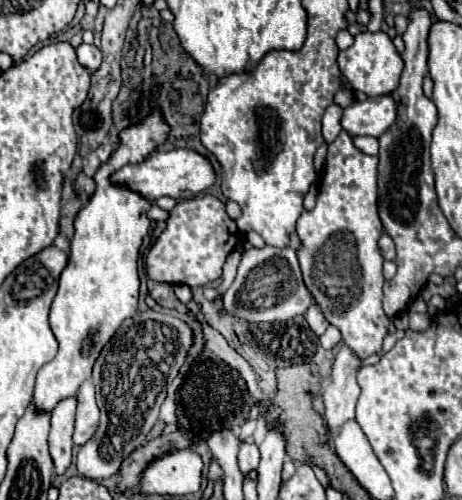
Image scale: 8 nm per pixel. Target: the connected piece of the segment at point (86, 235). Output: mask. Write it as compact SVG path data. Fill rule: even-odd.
M154 108L146 118L130 124L118 134L118 144L110 160L94 174L96 190L76 214L68 264L60 274L58 294L50 308L50 326L60 346L54 360L38 370L34 388L34 404L38 410L52 410L58 400L74 396L80 384L90 378L102 346L114 336L120 324L138 310L138 254L144 236L150 232L150 220L146 214L152 202L128 186L112 182L110 176L126 164L144 162L168 140L168 132L170 126L166 124L162 110Z

